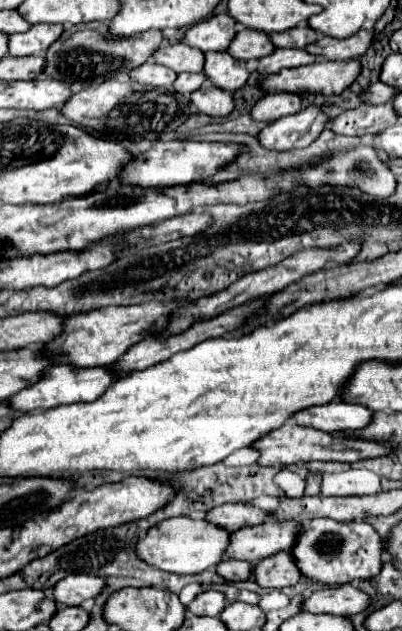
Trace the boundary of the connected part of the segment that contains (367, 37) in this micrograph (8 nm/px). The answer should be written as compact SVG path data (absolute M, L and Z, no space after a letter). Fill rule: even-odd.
M361 29L353 37L347 37L347 39L335 39L335 37L323 35L321 39L317 39L315 43L311 43L305 49L309 53L321 55L321 57L331 59L331 61L357 59L369 49L369 45L373 43L373 35L375 35L373 29Z

